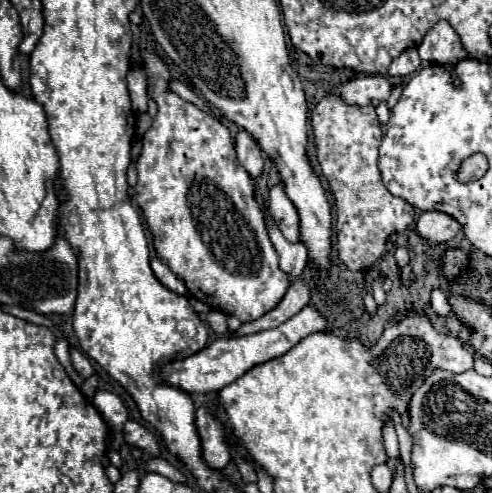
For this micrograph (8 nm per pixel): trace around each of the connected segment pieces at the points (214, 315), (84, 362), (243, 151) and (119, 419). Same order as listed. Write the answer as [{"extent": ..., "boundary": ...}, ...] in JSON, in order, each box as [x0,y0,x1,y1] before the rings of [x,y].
[{"extent":[206,311,228,335],"boundary":[[[208,311],[206,321],[208,321],[208,325],[212,327],[212,331],[216,331],[218,335],[226,335],[226,333],[228,333],[226,313],[222,313],[222,311]]]},{"extent":[70,349,94,379],"boundary":[[[72,349],[70,357],[72,357],[74,371],[76,371],[76,373],[78,373],[82,379],[88,379],[88,377],[94,373],[94,367],[92,367],[90,359],[88,359],[88,357],[86,357],[82,351],[76,351],[76,349]]]},{"extent":[236,129,264,177],"boundary":[[[240,129],[236,135],[236,155],[238,155],[238,161],[242,163],[242,167],[252,177],[258,177],[262,173],[262,167],[264,167],[262,151],[260,151],[258,143],[244,129]]]},{"extent":[92,391,128,431],"boundary":[[[98,391],[94,395],[92,403],[100,409],[106,423],[110,423],[110,429],[118,429],[118,431],[122,429],[122,425],[128,419],[128,413],[126,413],[126,407],[120,401],[120,397],[116,397],[114,393],[108,393],[108,391]]]}]

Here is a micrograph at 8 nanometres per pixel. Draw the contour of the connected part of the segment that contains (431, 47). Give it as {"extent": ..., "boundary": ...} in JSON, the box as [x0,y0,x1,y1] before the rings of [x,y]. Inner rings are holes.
{"extent":[418,21,466,63],"boundary":[[[438,21],[426,35],[424,41],[418,47],[420,59],[428,63],[458,63],[466,57],[466,49],[462,47],[462,41],[458,33],[452,29],[448,21]]]}

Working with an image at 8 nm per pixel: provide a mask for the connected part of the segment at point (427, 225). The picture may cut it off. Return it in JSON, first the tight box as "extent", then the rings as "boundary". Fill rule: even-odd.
{"extent":[416,211,460,243],"boundary":[[[424,211],[416,221],[416,231],[428,243],[446,243],[460,231],[460,223],[442,211]]]}

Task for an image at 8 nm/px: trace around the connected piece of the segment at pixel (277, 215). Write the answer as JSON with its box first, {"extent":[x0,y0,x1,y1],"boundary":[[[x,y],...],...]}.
{"extent":[266,185,300,243],"boundary":[[[276,185],[270,189],[266,205],[268,205],[270,217],[274,219],[274,223],[278,223],[278,229],[282,231],[282,235],[286,235],[286,239],[292,243],[300,241],[298,213],[296,213],[296,207],[292,205],[292,201],[286,197],[282,185]]]}

